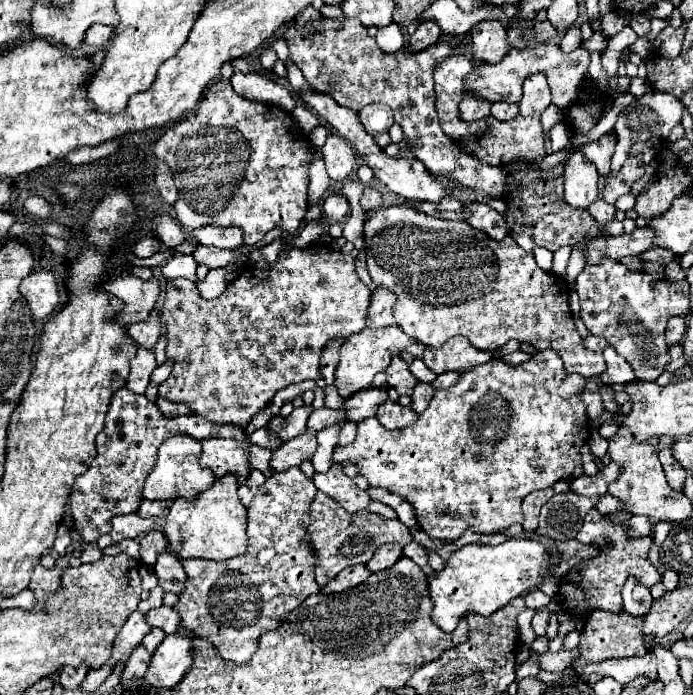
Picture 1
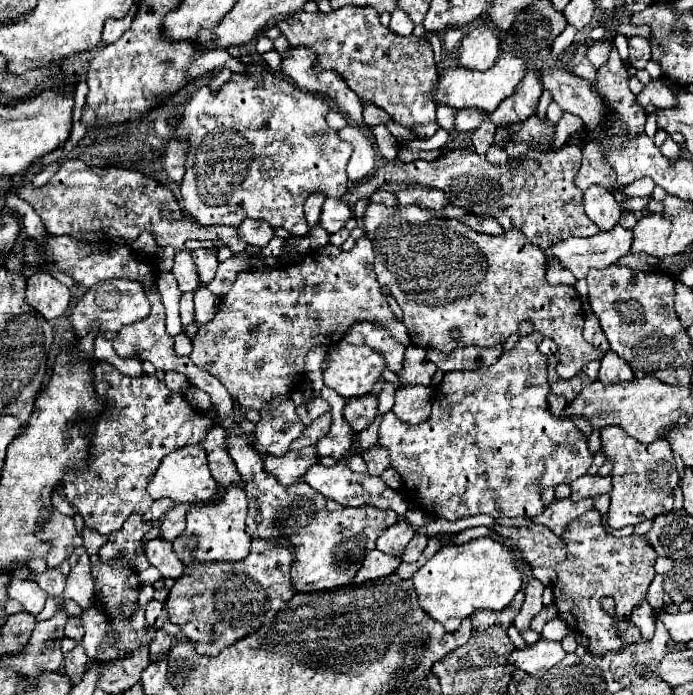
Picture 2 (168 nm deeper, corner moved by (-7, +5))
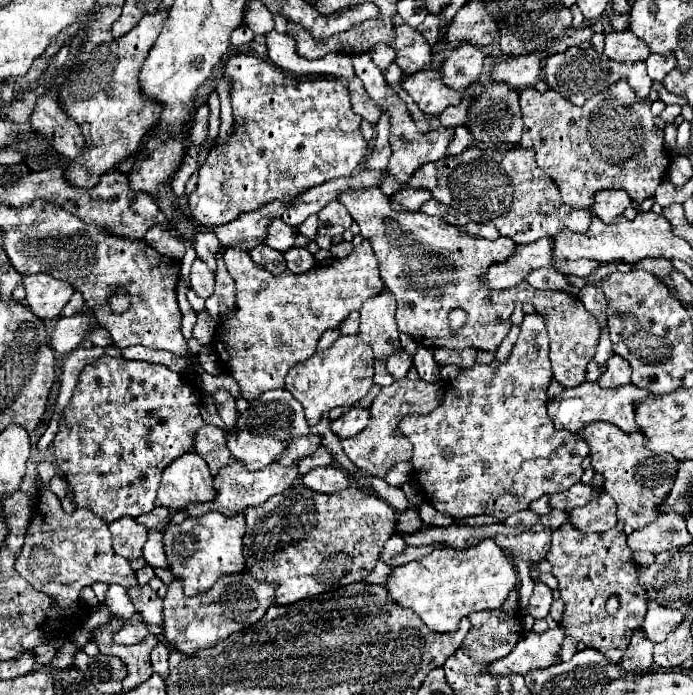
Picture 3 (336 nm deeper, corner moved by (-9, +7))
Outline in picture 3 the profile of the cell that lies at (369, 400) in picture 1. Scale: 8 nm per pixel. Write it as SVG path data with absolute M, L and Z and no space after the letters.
M353 406L341 418L337 418L337 420L331 422L331 430L343 440L343 438L357 436L367 426L367 422L369 422L369 408Z

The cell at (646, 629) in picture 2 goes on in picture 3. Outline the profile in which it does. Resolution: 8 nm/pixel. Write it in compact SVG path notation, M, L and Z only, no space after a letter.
M637 628L631 636L629 648L625 652L625 656L621 658L619 666L625 668L627 672L643 672L647 668L653 666L653 648L655 644L645 636L645 632L641 628Z

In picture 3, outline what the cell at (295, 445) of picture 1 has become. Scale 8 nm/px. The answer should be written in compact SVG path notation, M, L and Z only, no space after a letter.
M233 462L225 468L221 468L219 472L221 476L217 476L217 496L213 502L191 502L189 506L183 508L183 512L187 514L187 518L199 518L207 512L213 512L213 510L219 510L221 514L225 516L235 516L237 512L243 512L247 506L255 506L255 504L261 504L265 502L267 498L275 496L275 494L281 494L285 492L295 480L297 480L297 464L291 464L291 466L281 466L279 462L273 462L257 472L251 472L245 468L245 464L241 462Z

